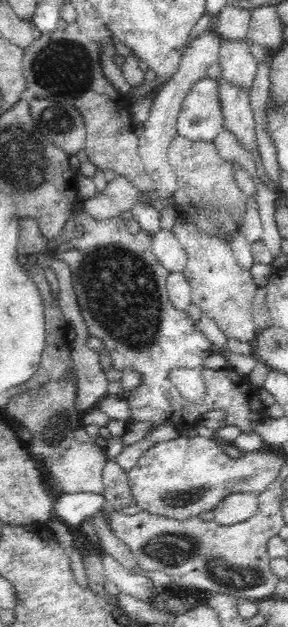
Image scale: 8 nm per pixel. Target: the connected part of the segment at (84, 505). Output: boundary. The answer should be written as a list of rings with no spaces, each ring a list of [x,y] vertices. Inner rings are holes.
[[[65,494],[53,506],[53,518],[65,526],[81,526],[89,516],[101,514],[101,508],[109,504],[101,494]]]

